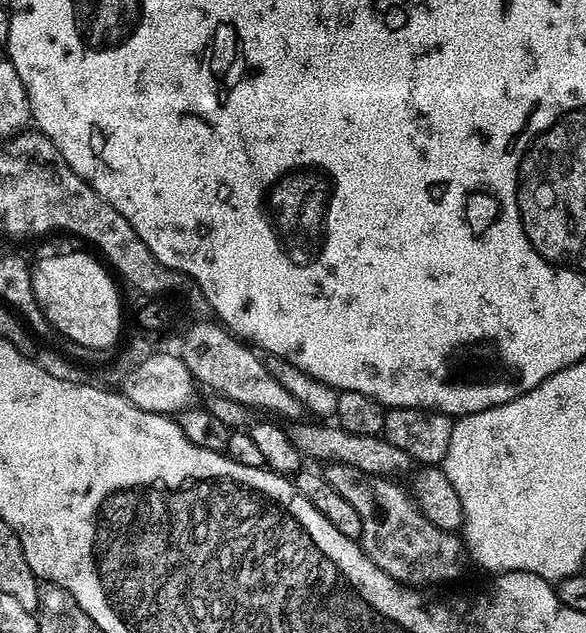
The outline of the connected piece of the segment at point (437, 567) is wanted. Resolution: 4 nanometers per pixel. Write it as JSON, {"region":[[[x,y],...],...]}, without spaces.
{"region":[[[345,464],[327,465],[323,469],[322,475],[330,482],[330,486],[334,486],[334,490],[338,490],[338,494],[342,494],[342,498],[346,498],[346,502],[350,502],[350,506],[354,506],[354,510],[358,510],[358,518],[362,518],[362,534],[359,543],[362,545],[364,553],[379,568],[386,570],[386,574],[390,574],[390,578],[394,578],[399,584],[409,586],[444,584],[447,580],[459,578],[460,571],[464,568],[464,560],[466,561],[466,549],[461,537],[456,532],[442,530],[438,526],[434,526],[434,522],[427,520],[420,513],[416,501],[405,489],[403,492],[396,485],[395,479],[371,476],[362,470],[354,470],[354,466],[346,466]]]}

